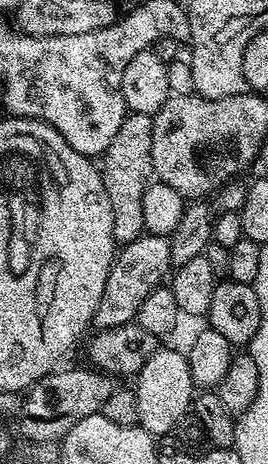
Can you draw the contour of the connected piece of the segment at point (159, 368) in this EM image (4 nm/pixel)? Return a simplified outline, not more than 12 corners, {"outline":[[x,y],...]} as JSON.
{"outline":[[158,347],[137,373],[137,424],[170,435],[195,399],[188,355]]}

